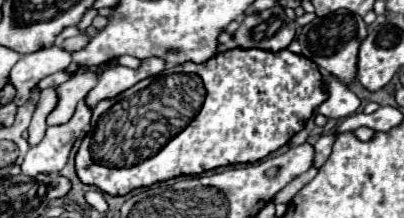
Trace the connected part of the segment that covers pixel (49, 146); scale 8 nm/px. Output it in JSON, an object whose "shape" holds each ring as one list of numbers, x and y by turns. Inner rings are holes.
{"shape":[[79,101,77,111,69,123,47,127,43,141,35,147,29,147,21,163,23,175,35,177,39,173,59,173,65,167,75,141,81,139,83,129,85,125,89,125,89,121,91,111,87,109,87,105,83,105,83,101]]}

